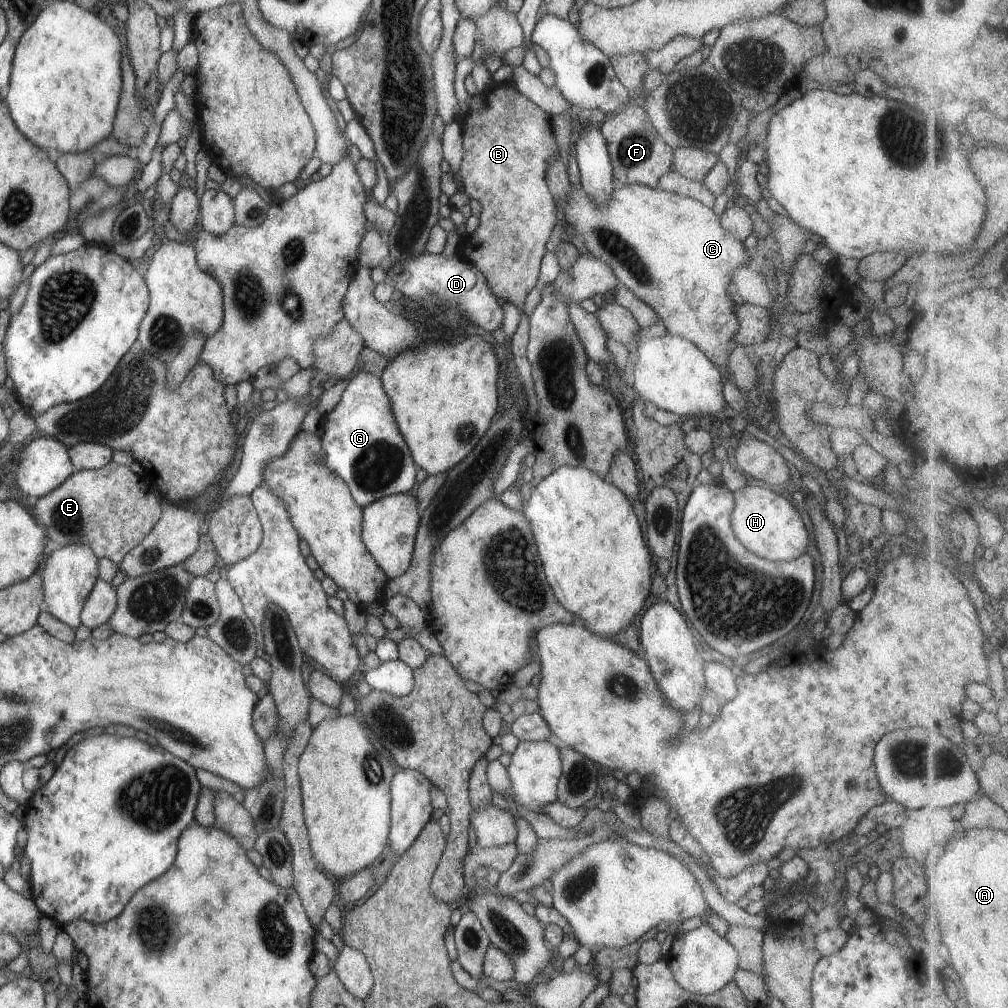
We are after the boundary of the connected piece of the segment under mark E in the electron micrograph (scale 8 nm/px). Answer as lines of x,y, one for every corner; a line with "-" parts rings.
110,461
99,469
75,472
57,488
37,500
32,508
37,524
45,526
47,539
59,546
85,544
95,558
111,560
115,565
137,546
161,516
157,498
137,476
124,465

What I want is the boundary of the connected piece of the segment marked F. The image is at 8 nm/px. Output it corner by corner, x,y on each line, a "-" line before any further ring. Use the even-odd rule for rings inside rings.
639,103
625,105
621,112
598,125
605,140
612,178
620,184
641,184
657,189
659,178
669,171
672,149
661,140

